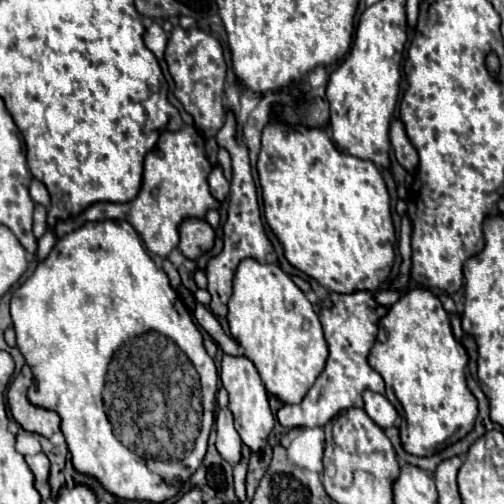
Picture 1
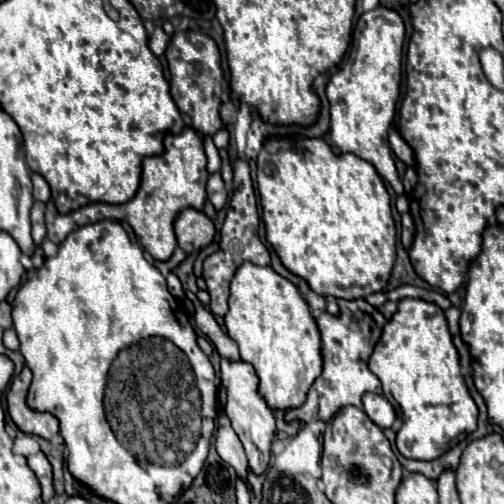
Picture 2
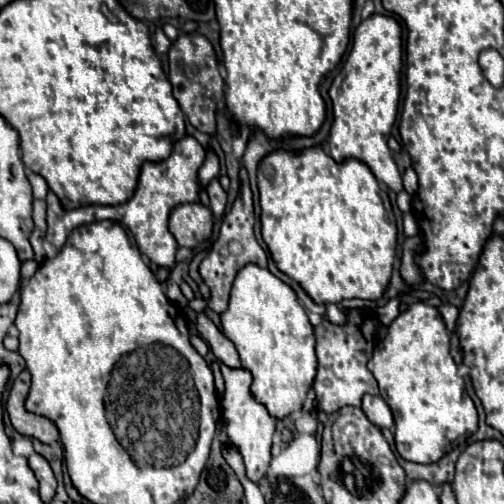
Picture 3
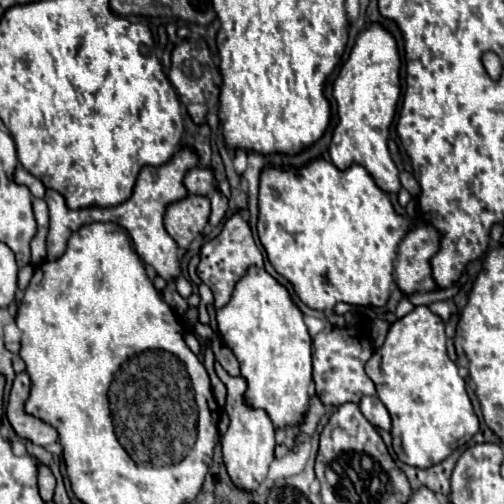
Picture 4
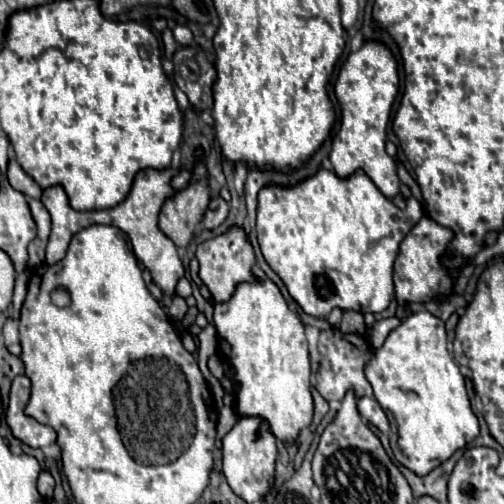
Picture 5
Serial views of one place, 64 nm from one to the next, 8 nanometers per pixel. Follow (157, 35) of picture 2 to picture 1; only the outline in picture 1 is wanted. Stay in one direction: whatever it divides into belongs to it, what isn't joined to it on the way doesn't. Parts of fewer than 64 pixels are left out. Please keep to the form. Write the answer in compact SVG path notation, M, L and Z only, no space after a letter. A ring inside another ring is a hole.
M152 24L146 34L144 34L144 42L146 46L154 52L154 56L160 60L164 58L164 48L166 48L166 42L168 42L168 34L158 26L158 24Z

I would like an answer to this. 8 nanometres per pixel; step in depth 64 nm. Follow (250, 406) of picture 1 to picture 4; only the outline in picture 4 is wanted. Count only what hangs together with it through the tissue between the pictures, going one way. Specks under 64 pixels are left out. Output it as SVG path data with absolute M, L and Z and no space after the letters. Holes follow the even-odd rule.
M216 364L214 368L216 368L218 378L228 388L226 412L230 416L230 428L228 428L228 432L220 440L224 466L228 468L228 476L232 476L232 484L236 484L236 488L252 494L252 492L256 492L256 488L266 478L268 466L274 460L274 446L276 446L274 426L272 426L272 422L270 422L270 418L268 418L268 414L264 410L254 410L254 408L246 406L246 402L244 402L246 380L244 378L240 378L240 376L232 378L220 364Z

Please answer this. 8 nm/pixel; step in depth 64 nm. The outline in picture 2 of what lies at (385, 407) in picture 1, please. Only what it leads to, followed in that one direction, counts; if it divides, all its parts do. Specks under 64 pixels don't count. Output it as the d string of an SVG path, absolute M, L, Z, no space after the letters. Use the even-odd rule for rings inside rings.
M368 392L362 396L362 402L364 402L364 412L368 414L368 418L374 424L378 424L380 428L390 428L394 424L394 420L396 420L394 408L384 396Z

